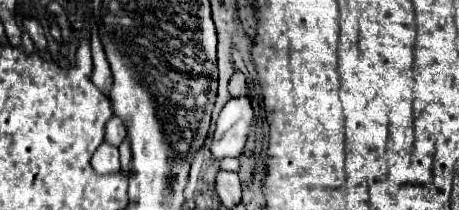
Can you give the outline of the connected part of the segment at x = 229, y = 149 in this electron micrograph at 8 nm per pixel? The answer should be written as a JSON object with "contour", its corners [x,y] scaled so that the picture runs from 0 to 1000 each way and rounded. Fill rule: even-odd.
{"contour":[[[538,457],[503,467],[481,524],[468,590],[464,676],[460,676],[464,752],[521,743],[534,695],[547,581],[551,581],[547,476]]]}

